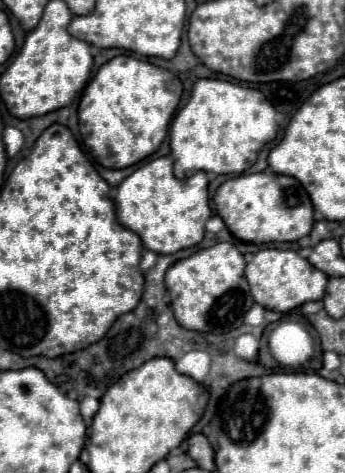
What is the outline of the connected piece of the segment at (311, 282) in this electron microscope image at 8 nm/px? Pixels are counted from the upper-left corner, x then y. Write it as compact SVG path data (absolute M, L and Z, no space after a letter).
M273 247L261 249L253 255L253 259L247 263L245 277L249 281L255 303L277 313L293 311L307 301L319 301L325 295L329 279L323 271L315 269L307 259L299 257L299 253L291 249L273 249Z

